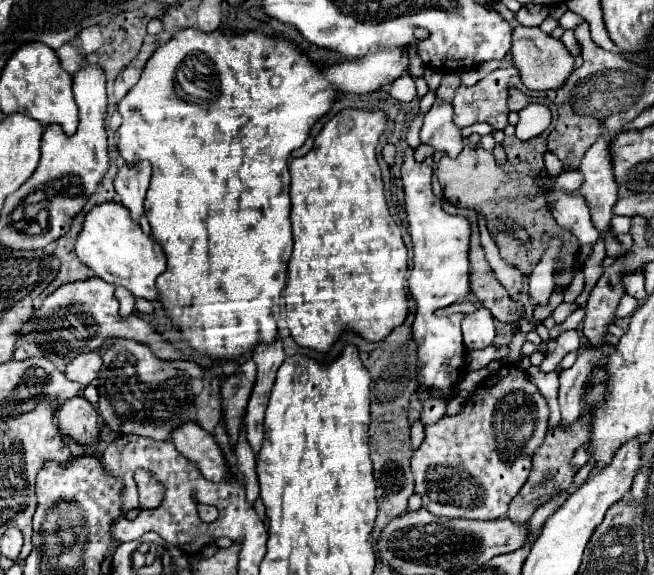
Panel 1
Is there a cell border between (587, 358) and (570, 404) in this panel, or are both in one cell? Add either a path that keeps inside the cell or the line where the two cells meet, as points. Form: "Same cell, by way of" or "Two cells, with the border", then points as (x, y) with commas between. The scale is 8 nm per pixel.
Same cell, by way of (572, 397)

